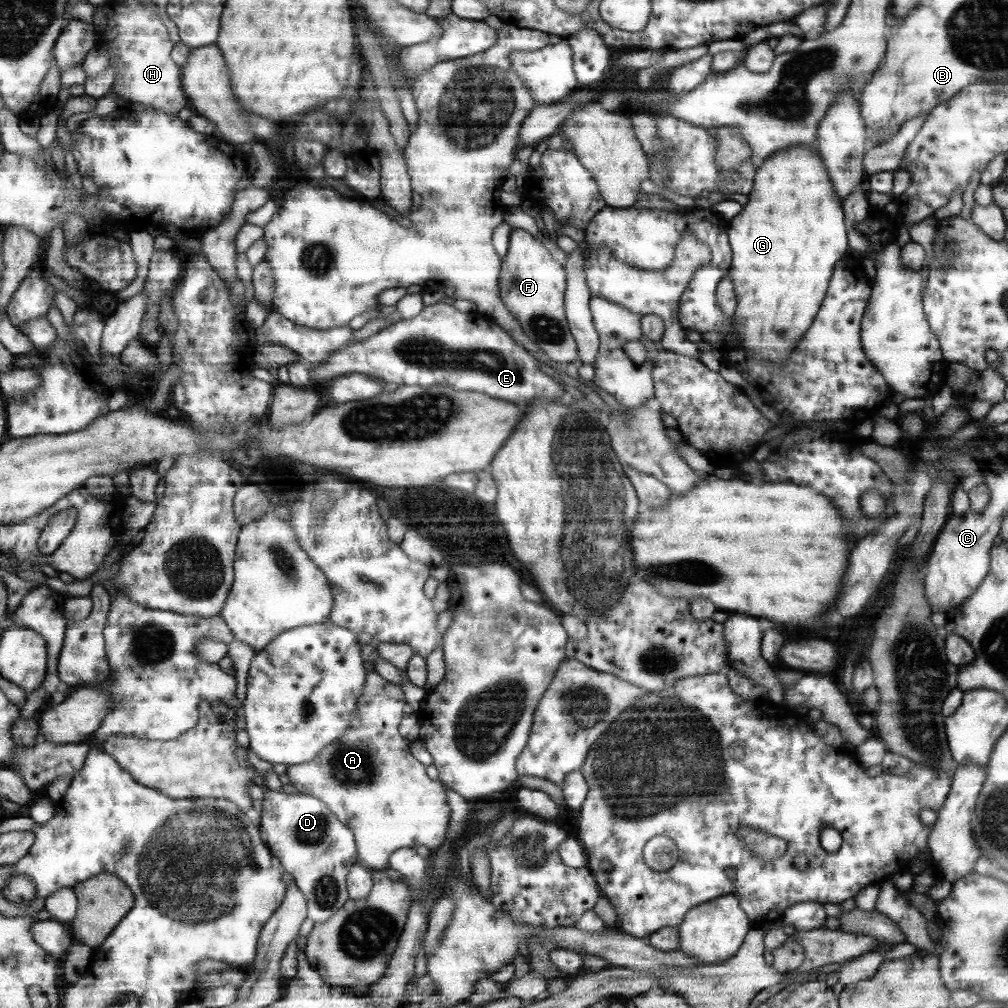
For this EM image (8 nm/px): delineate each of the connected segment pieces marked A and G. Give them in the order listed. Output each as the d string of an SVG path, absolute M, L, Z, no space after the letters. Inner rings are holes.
M376 642L364 644L362 650L368 667L368 679L349 730L329 744L316 759L288 766L288 776L298 792L324 801L342 824L353 829L356 834L357 855L360 857L357 864L371 871L381 871L389 868L390 855L399 848L416 849L426 846L431 853L440 848L448 836L452 808L446 786L430 780L426 776L426 768L408 752L411 742L406 742L400 733L401 720L405 716L402 710L407 703L405 694L401 687L380 676L375 668L375 662L379 658Z
M806 146L778 150L759 162L753 188L747 198L742 212L736 214L728 226L733 251L730 272L737 298L733 321L737 336L740 336L736 337L735 346L750 350L754 356L762 356L762 360L780 362L813 324L829 291L834 267L848 250L844 202L835 189L823 158L815 148Z

